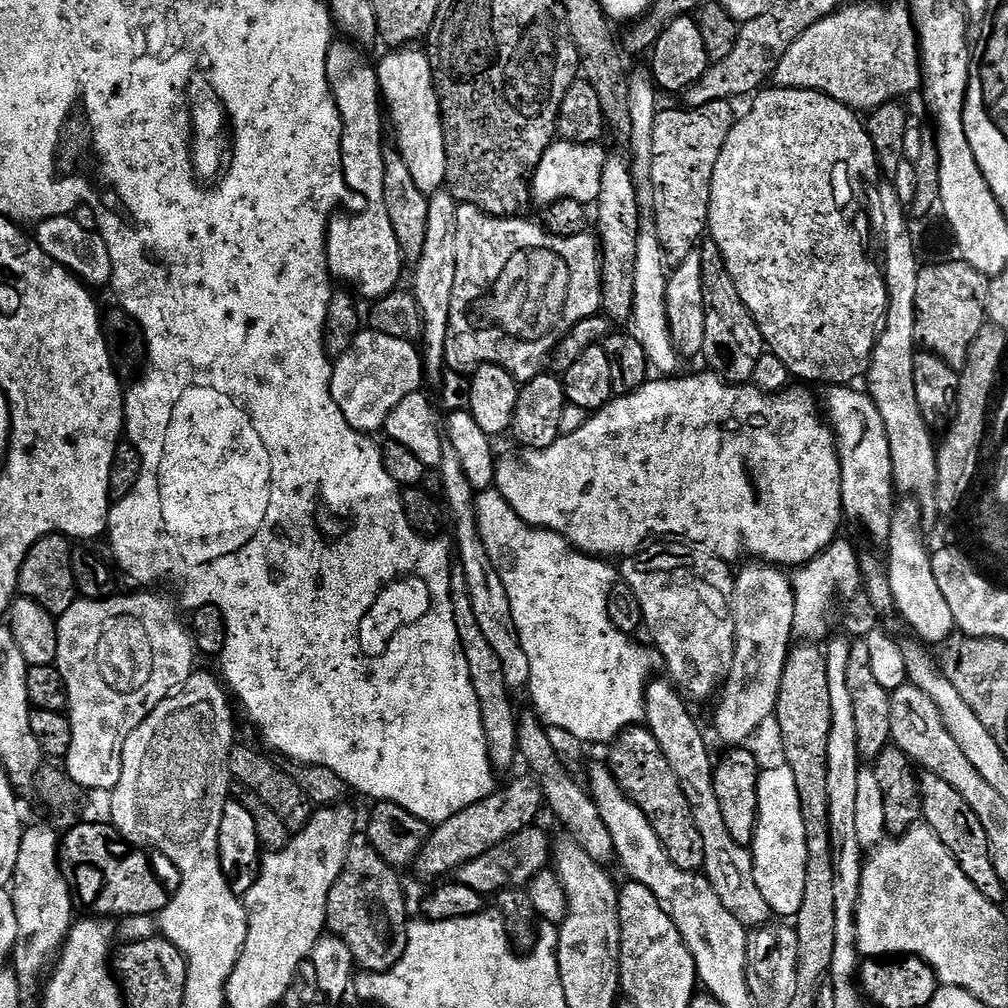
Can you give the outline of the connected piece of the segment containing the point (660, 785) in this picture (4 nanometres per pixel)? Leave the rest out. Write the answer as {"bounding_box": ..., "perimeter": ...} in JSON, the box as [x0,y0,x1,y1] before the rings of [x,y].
{"bounding_box":[606,726,706,873],"perimeter":[[[633,726],[620,733],[610,751],[612,757],[607,757],[606,763],[612,769],[618,786],[634,802],[634,806],[638,806],[638,810],[646,814],[670,862],[674,862],[678,870],[699,873],[706,858],[706,842],[694,822],[690,802],[686,802],[686,794],[682,794],[678,778],[674,770],[670,770],[670,762],[666,762],[662,746],[658,746],[658,738],[654,738],[654,734],[646,726]]]}

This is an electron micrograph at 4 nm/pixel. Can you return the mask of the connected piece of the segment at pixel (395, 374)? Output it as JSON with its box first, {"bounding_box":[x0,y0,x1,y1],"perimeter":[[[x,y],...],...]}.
{"bounding_box":[331,328,426,434],"perimeter":[[[368,328],[356,336],[345,354],[335,357],[332,366],[331,397],[334,398],[334,402],[338,402],[338,410],[342,410],[346,422],[350,422],[354,430],[365,434],[376,434],[376,431],[380,432],[385,427],[391,412],[407,395],[421,391],[420,383],[423,380],[426,380],[423,355],[413,341],[378,334]]]}

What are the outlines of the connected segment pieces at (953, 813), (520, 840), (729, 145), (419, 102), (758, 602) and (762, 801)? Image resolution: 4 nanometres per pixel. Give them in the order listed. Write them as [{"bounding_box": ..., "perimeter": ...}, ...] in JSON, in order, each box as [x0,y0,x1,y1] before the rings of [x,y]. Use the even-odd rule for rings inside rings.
[{"bounding_box":[920,772,1006,905],"perimeter":[[[924,772],[920,776],[920,793],[922,794],[923,819],[928,827],[935,830],[938,838],[954,854],[956,861],[962,866],[962,870],[974,882],[974,886],[991,904],[1003,905],[1006,886],[1002,878],[998,878],[998,870],[994,868],[994,862],[990,858],[990,846],[986,838],[986,830],[982,830],[982,822],[978,822],[978,814],[966,806],[966,798],[954,790],[947,782],[942,782],[933,772]]]},{"bounding_box":[454,826,553,898],"perimeter":[[[533,826],[506,838],[506,842],[494,846],[494,850],[486,850],[482,858],[463,864],[454,873],[454,880],[462,886],[470,886],[470,890],[478,890],[485,898],[492,898],[508,888],[523,889],[531,884],[535,876],[549,867],[553,852],[553,841],[548,841],[540,826]]]},{"bounding_box":[708,86,888,386],"perimeter":[[[768,86],[755,93],[752,102],[752,109],[745,116],[741,115],[732,125],[726,138],[726,146],[722,146],[722,154],[718,154],[718,162],[714,166],[710,190],[712,211],[708,222],[710,238],[724,256],[726,270],[730,278],[734,278],[734,286],[738,286],[742,302],[746,302],[758,330],[763,334],[767,351],[782,358],[795,379],[797,376],[800,380],[813,380],[816,384],[824,384],[823,386],[851,385],[859,376],[861,379],[867,373],[872,351],[876,348],[876,341],[888,315],[888,281],[884,278],[881,265],[877,261],[875,264],[868,253],[872,248],[872,228],[868,225],[868,211],[874,208],[873,189],[878,184],[876,151],[868,137],[865,121],[842,102],[821,92]]]},{"bounding_box":[375,46,446,193],"perimeter":[[[404,46],[399,50],[392,50],[388,57],[384,61],[377,63],[375,69],[377,77],[380,79],[380,95],[382,97],[383,107],[386,109],[387,119],[390,121],[390,128],[396,131],[396,144],[395,147],[398,149],[402,159],[406,162],[407,168],[410,169],[410,175],[414,178],[414,183],[418,186],[418,190],[422,190],[426,193],[439,192],[445,187],[446,184],[446,142],[444,141],[444,120],[440,117],[440,99],[436,96],[436,84],[432,81],[432,67],[428,61],[427,51],[421,50],[416,46]]]},{"bounding_box":[716,562,794,746],"perimeter":[[[752,562],[749,568],[737,571],[732,585],[732,617],[736,623],[734,666],[730,666],[730,674],[718,696],[720,705],[716,708],[716,732],[728,746],[744,746],[767,720],[769,723],[773,719],[776,711],[778,690],[782,686],[782,670],[794,640],[794,590],[789,573],[763,562]]]},{"bounding_box":[750,764,806,918],"perimeter":[[[777,764],[777,768],[765,767],[758,778],[758,822],[750,851],[754,882],[758,882],[758,890],[762,890],[762,898],[766,898],[766,906],[770,906],[777,917],[792,918],[806,890],[806,826],[802,826],[802,806],[798,802],[798,786],[794,786],[794,773],[787,764]]]}]

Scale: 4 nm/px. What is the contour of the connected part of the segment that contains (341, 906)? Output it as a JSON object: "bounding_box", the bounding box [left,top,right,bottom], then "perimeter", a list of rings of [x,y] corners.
{"bounding_box":[326,834,410,972],"perimeter":[[[358,834],[352,840],[342,875],[334,882],[328,895],[326,906],[326,928],[333,936],[338,936],[350,946],[352,963],[357,969],[366,972],[389,972],[404,957],[410,935],[408,924],[408,904],[404,901],[404,888],[400,885],[397,869],[391,868],[370,846],[367,835]]]}

